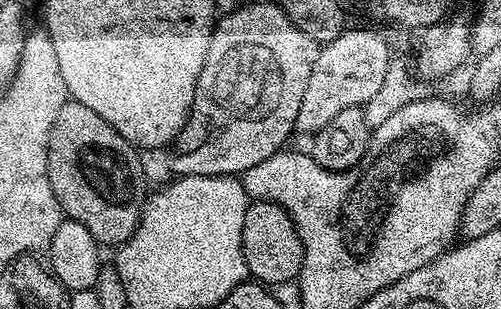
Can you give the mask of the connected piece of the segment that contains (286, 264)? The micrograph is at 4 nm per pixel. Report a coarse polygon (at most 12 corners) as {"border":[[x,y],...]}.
{"border":[[253,200],[242,223],[249,274],[277,287],[304,248],[281,205]]}

